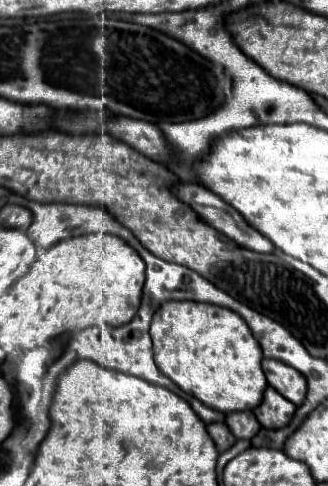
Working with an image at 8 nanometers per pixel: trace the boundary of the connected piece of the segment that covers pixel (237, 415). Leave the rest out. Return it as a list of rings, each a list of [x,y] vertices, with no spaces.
[[[248,410],[230,412],[230,414],[226,414],[224,422],[226,422],[226,426],[230,426],[230,432],[236,438],[252,438],[258,432],[258,428],[260,428],[256,416],[252,412],[248,412]]]

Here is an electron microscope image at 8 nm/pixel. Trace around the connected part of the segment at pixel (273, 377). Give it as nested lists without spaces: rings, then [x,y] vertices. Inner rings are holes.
[[[264,358],[262,360],[262,370],[266,374],[268,384],[274,390],[278,390],[284,398],[294,402],[296,406],[302,404],[302,400],[306,398],[306,380],[296,368],[288,366],[288,364],[280,362],[280,360]]]

